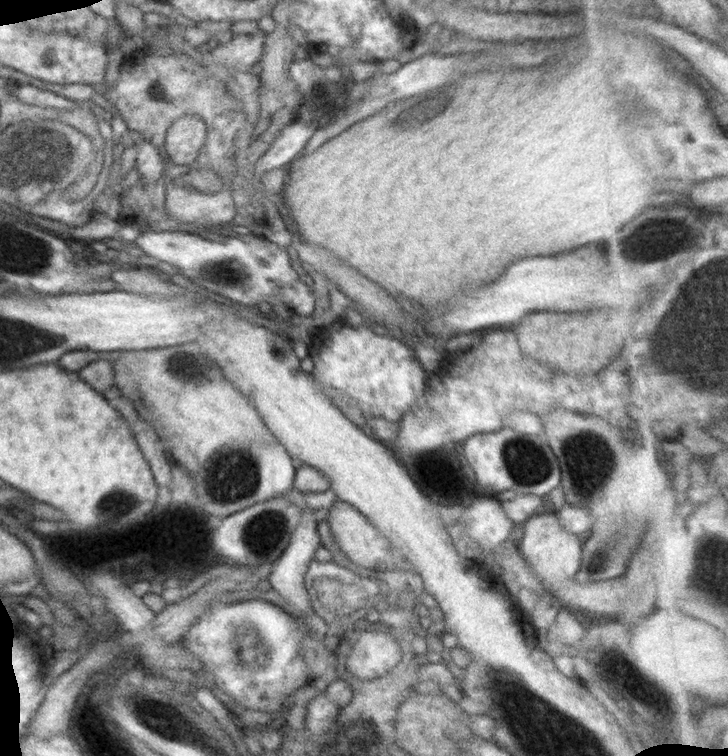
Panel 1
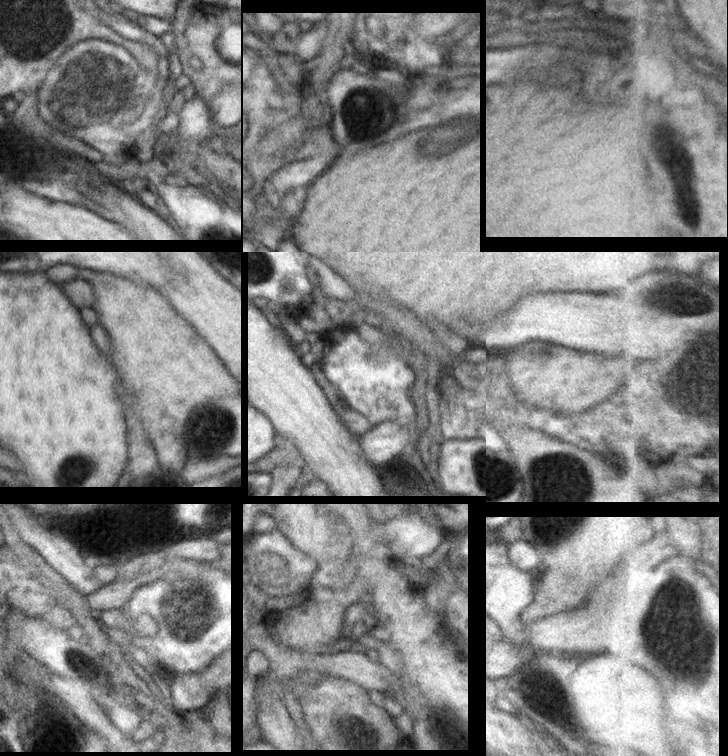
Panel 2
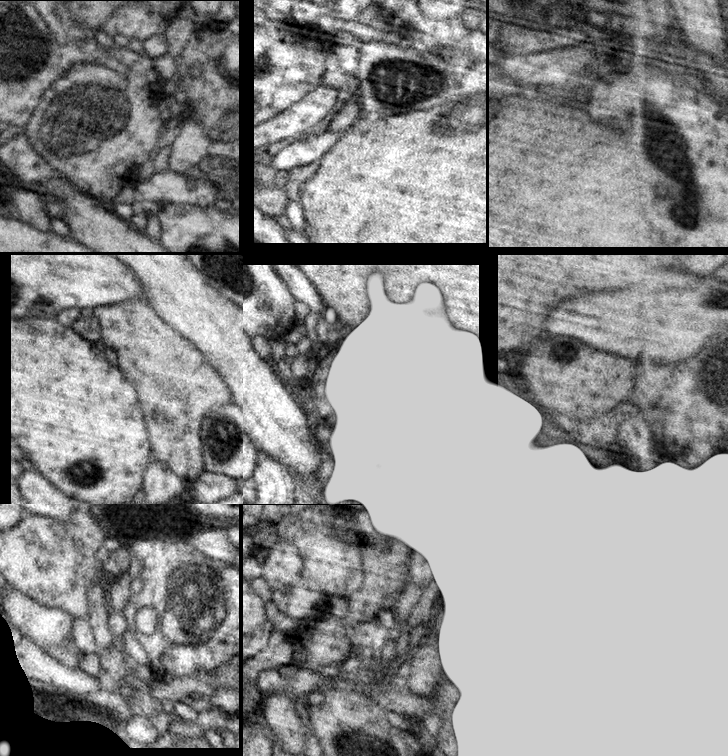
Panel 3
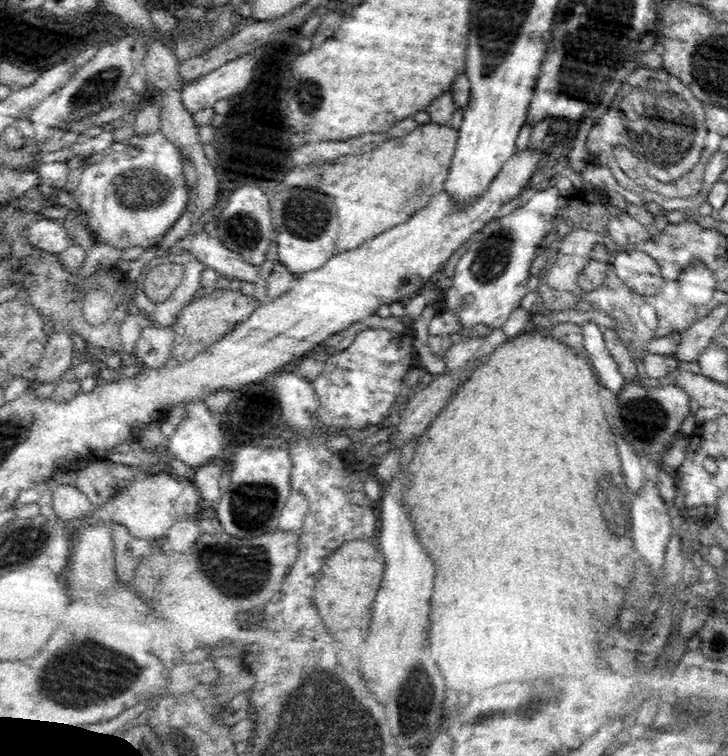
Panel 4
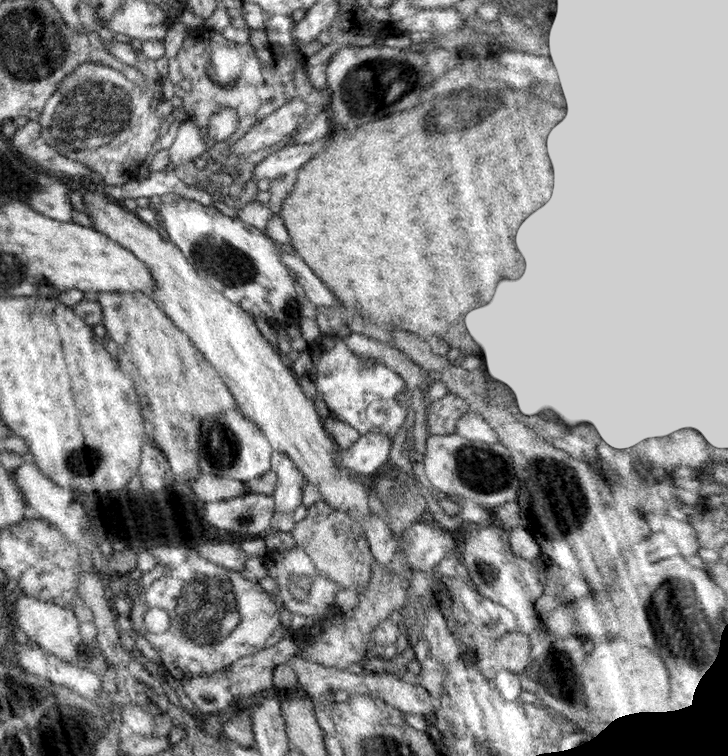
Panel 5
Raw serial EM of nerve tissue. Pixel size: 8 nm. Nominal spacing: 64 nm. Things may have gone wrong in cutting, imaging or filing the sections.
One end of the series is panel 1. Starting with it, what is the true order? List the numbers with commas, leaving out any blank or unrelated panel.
1, 4, 2, 5, 3

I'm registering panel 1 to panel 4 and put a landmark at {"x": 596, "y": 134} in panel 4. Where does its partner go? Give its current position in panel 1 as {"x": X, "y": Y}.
{"x": 69, "y": 220}

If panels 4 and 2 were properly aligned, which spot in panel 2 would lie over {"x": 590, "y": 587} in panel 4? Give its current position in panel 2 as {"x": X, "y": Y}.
{"x": 542, "y": 117}

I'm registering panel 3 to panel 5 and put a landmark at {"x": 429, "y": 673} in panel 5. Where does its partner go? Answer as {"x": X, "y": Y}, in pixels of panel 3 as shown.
{"x": 414, "y": 672}

